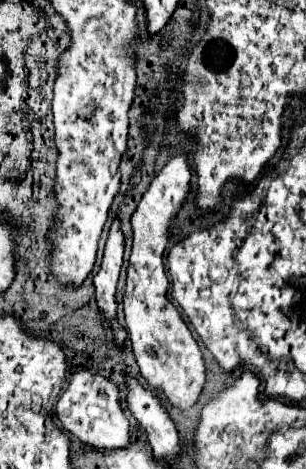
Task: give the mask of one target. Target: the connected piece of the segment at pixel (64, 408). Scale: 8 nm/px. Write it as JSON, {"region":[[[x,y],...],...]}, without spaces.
{"region":[[[87,369],[73,373],[69,387],[57,401],[55,413],[67,431],[95,449],[121,449],[131,443],[131,425],[121,407],[119,387]]]}

